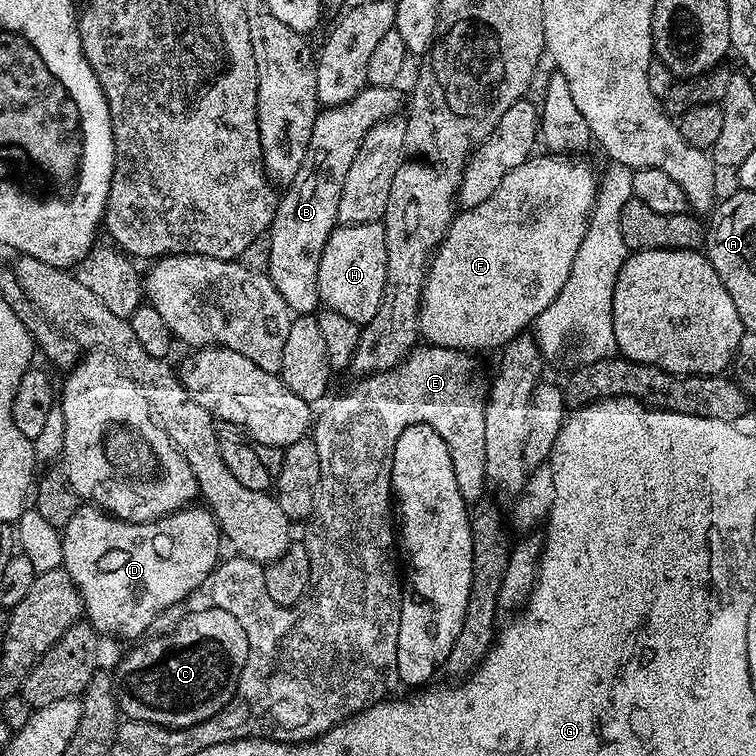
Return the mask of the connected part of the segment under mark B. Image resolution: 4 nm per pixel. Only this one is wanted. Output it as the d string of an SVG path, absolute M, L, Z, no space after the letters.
M365 86L350 102L337 108L317 111L312 137L298 174L287 185L288 192L279 197L272 226L266 235L270 242L270 262L266 274L274 282L274 290L282 294L282 302L293 314L312 314L321 307L318 290L318 266L328 234L337 227L338 170L348 169L356 157L360 143L379 120L391 117L400 104L395 87Z

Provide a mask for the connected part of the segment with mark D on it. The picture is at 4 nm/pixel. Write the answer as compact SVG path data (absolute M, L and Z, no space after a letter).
M82 506L76 511L74 518L70 518L70 522L62 530L62 554L64 555L62 567L68 571L70 578L74 582L74 586L80 591L80 597L84 599L84 612L86 613L87 623L91 624L101 637L113 636L116 640L132 640L128 642L139 641L145 635L143 632L147 633L151 629L154 618L161 616L167 608L183 605L183 600L200 583L203 585L211 577L222 556L220 555L222 533L219 524L216 522L216 517L212 515L211 511L204 506L199 506L200 508L196 507L180 508L177 512L171 512L169 516L161 516L159 520L153 520L147 524L134 524L130 520L118 520L111 514L105 514L96 506Z

